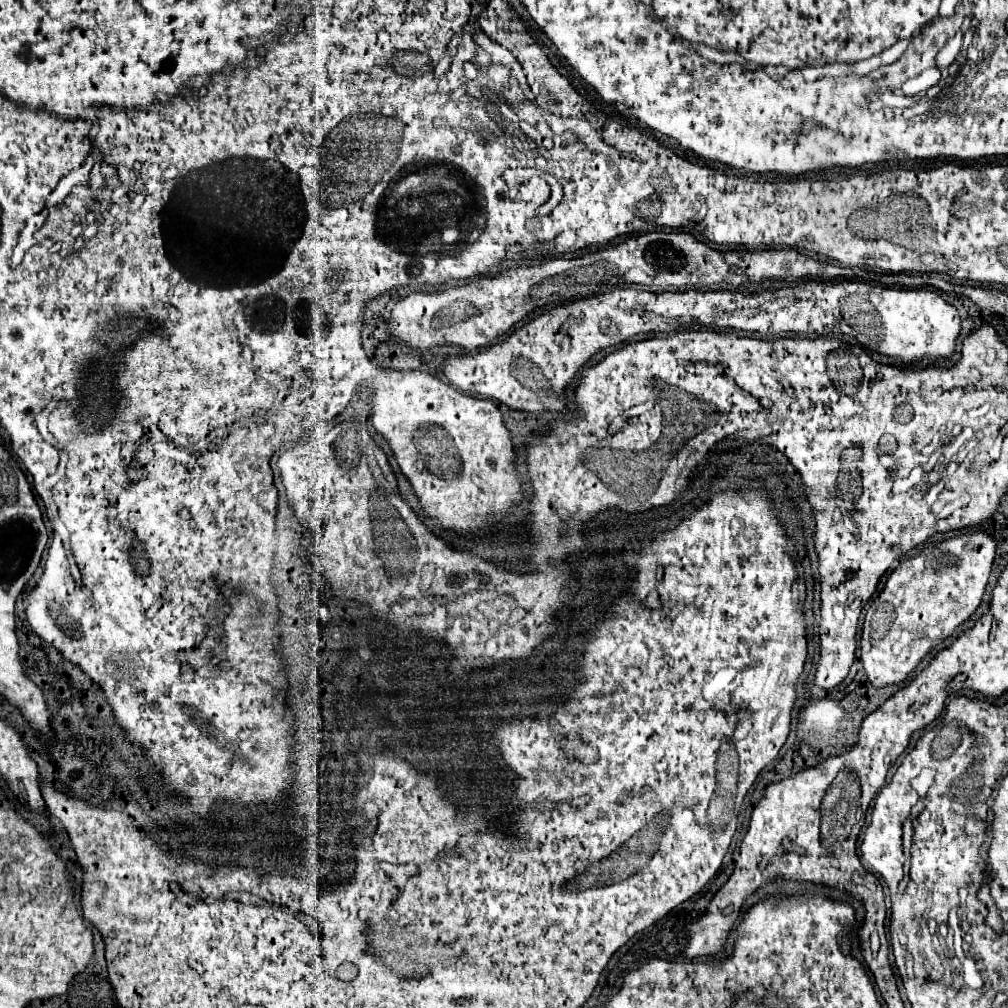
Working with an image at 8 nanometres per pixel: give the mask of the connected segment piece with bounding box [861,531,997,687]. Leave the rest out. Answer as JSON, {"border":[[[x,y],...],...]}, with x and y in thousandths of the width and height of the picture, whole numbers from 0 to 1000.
{"border":[[[977,527],[922,539],[918,545],[894,557],[880,572],[876,586],[864,596],[854,628],[858,668],[868,682],[896,676],[930,638],[938,636],[957,618],[973,598],[989,537]]]}

